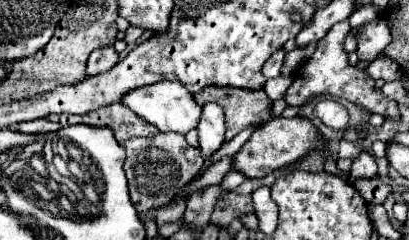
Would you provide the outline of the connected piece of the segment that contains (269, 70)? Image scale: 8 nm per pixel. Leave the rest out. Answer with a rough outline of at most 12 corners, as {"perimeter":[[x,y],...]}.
{"perimeter":[[279,49],[263,67],[267,79],[279,77],[285,51]]}

